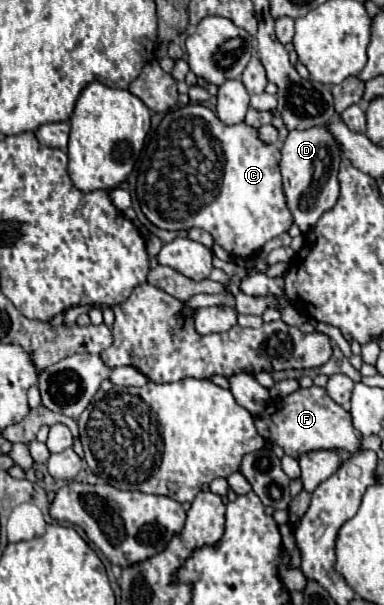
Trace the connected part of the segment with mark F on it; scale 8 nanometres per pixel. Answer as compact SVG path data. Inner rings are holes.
M298 388L282 400L270 402L260 416L254 416L254 424L260 436L268 442L278 444L288 456L298 458L310 450L338 450L344 448L348 452L356 452L360 444L360 436L352 426L350 414L338 406L332 398L326 396L322 388Z

